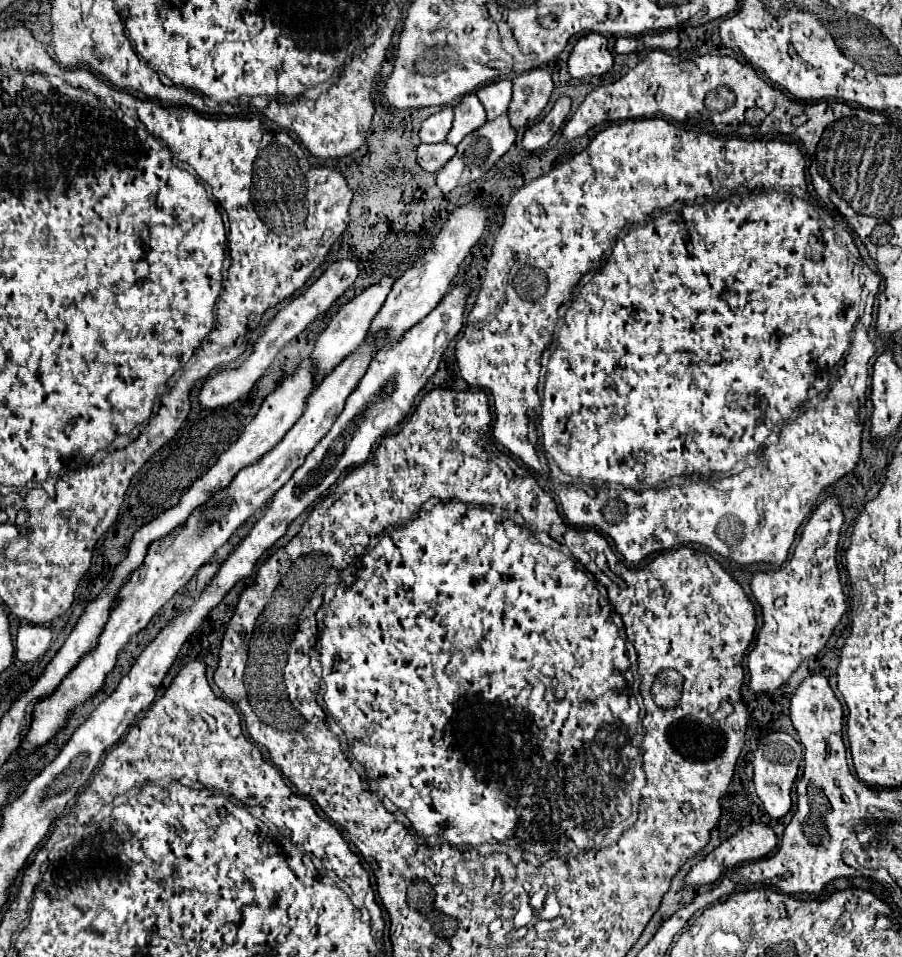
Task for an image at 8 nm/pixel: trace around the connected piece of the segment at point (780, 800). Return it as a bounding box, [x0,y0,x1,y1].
[754,733,802,819]

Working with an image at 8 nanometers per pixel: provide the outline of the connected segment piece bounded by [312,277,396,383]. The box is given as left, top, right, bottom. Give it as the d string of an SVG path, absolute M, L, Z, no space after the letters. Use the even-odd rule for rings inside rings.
M384 277L380 283L376 285L370 285L366 287L360 295L356 295L350 303L346 303L338 313L336 317L328 323L328 327L322 331L322 335L318 337L316 341L316 347L314 347L314 353L312 353L312 361L316 361L316 383L326 375L330 373L342 359L346 359L368 335L368 329L370 329L370 323L372 319L376 317L376 313L382 309L384 301L386 301L386 295L388 295L388 289L392 289L394 285L394 277Z

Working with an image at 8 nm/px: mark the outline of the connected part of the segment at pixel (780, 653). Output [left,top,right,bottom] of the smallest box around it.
[748,497,848,693]

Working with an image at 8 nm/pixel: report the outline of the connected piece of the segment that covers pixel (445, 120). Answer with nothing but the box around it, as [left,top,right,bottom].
[420,105,452,143]

